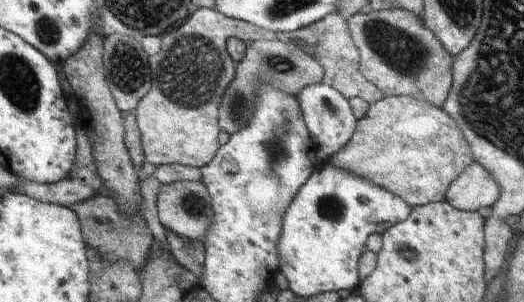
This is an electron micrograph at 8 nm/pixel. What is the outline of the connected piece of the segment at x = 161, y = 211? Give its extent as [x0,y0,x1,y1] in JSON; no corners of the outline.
[156,181,213,243]

